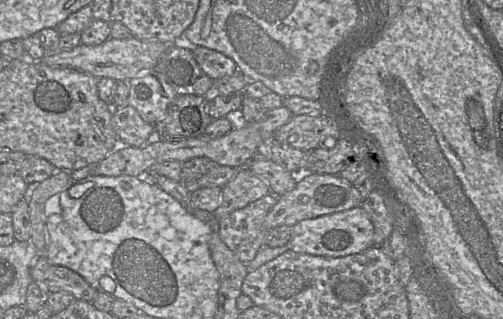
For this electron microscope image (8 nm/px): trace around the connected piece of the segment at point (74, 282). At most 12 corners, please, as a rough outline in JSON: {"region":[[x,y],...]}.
{"region":[[32,262],[32,282],[50,292],[67,292],[90,303],[98,293],[81,275],[51,264]]}

